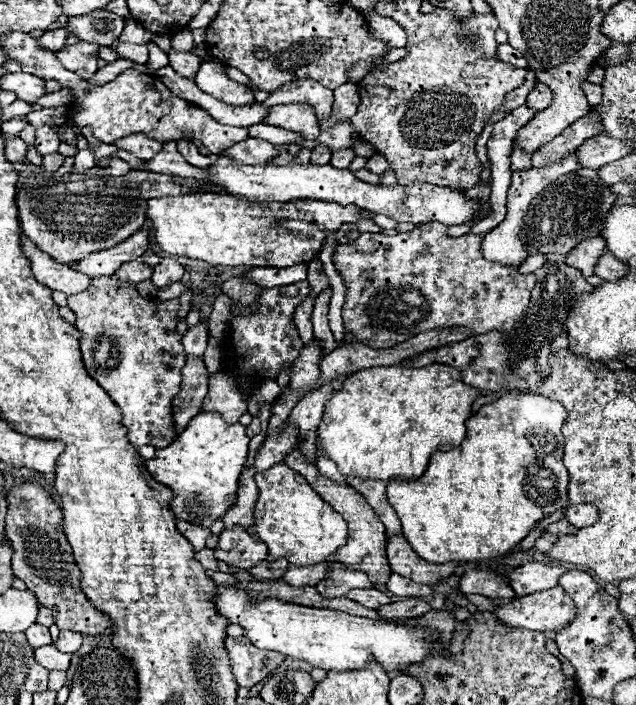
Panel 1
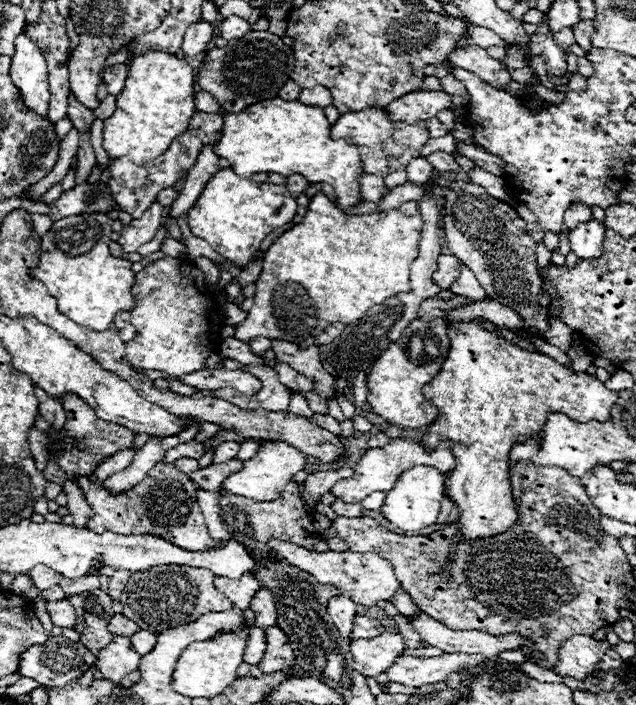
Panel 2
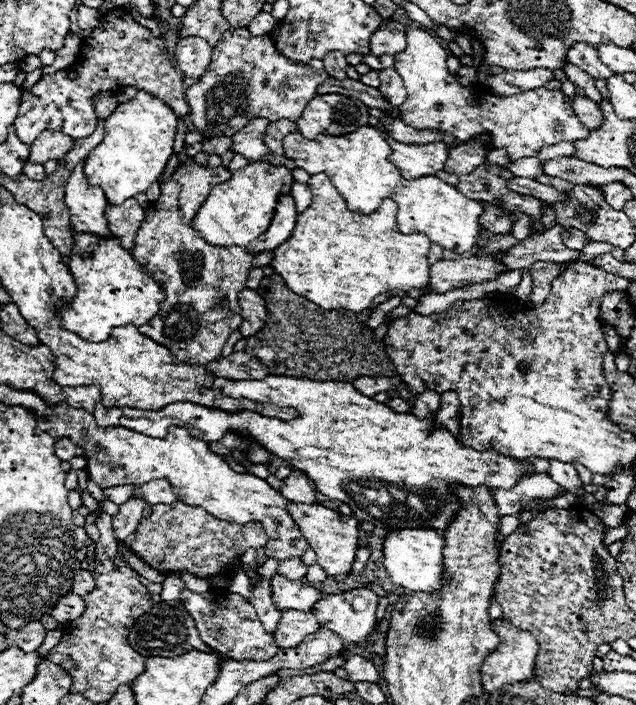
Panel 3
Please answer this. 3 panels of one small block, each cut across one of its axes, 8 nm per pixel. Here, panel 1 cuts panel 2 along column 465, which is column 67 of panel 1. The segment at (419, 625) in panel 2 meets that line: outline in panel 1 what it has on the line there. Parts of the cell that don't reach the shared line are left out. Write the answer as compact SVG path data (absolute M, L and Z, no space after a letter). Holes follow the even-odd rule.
M64 630L64 632L60 632L56 646L58 646L58 650L60 650L60 652L76 654L76 650L82 646L82 638L84 638L84 636L82 636L82 634L78 634L78 632Z

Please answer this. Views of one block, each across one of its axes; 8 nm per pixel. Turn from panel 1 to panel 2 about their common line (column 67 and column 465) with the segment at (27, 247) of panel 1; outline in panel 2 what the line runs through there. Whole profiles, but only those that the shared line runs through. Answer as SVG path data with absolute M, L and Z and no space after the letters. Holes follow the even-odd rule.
M462 264L460 268L460 276L458 280L450 286L450 292L454 294L466 294L466 296L472 296L472 298L484 298L486 292L480 288L480 282L476 280L476 276Z

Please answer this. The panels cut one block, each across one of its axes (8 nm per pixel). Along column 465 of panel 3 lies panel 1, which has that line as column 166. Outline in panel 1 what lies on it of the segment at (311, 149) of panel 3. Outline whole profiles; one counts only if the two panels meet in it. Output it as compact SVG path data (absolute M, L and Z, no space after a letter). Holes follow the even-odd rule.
M180 194L150 198L146 218L152 224L154 242L168 254L204 260L222 266L272 266L288 268L316 258L326 236L318 232L338 230L344 222L360 220L360 210L322 200L294 200L290 204L252 204L230 194ZM288 218L278 228L278 220ZM290 220L290 221L289 221ZM302 220L302 221L291 221Z

